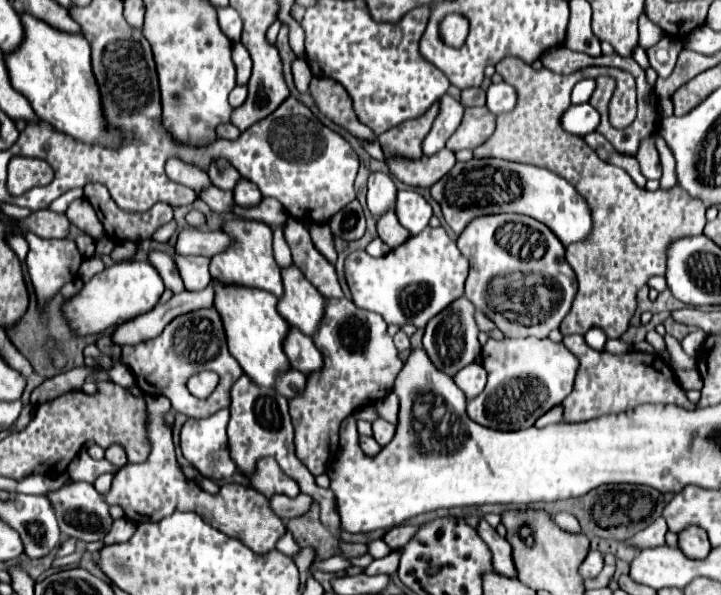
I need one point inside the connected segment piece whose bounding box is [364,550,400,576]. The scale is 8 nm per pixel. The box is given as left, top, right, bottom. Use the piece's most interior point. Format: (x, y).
(388, 565)

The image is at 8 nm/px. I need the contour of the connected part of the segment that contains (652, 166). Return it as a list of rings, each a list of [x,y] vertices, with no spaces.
[[[650,134],[650,138],[644,138],[640,142],[640,148],[636,152],[636,160],[640,164],[642,174],[652,180],[652,178],[660,178],[662,176],[662,166],[660,166],[660,156],[656,150],[656,136],[658,134]]]

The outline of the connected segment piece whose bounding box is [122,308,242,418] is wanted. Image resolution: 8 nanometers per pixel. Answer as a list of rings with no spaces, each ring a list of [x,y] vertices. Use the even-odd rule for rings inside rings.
[[[202,308],[182,314],[174,318],[160,336],[136,346],[122,346],[122,362],[132,370],[134,380],[144,394],[168,396],[172,408],[186,414],[188,418],[206,418],[216,410],[228,408],[230,386],[238,376],[242,376],[240,364],[228,352],[222,318],[216,308]],[[194,370],[214,370],[220,376],[220,384],[204,400],[194,398],[186,388],[186,380],[194,374]]]

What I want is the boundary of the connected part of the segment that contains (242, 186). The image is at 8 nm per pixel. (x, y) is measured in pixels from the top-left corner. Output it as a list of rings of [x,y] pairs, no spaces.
[[[240,180],[238,186],[234,188],[234,202],[240,208],[250,208],[250,206],[258,206],[258,202],[262,202],[262,194],[258,194],[258,186],[254,186],[250,180]]]

